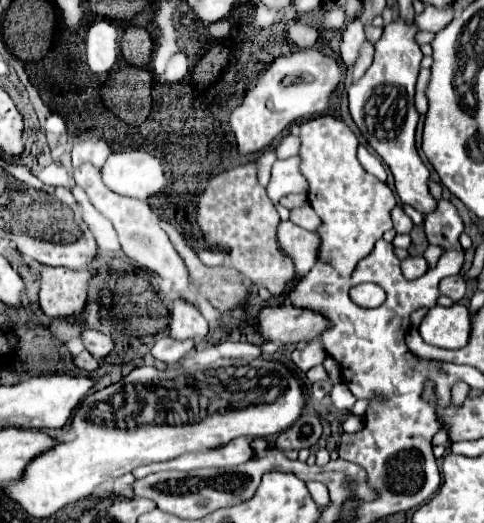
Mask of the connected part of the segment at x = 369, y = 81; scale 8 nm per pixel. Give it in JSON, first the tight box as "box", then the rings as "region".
{"box":[348,17,436,213],"region":[[[401,17],[384,27],[382,37],[376,41],[372,67],[348,87],[348,107],[362,137],[388,165],[400,201],[412,205],[420,213],[430,213],[436,207],[436,199],[432,199],[426,185],[430,171],[420,159],[414,143],[414,131],[420,119],[414,107],[414,85],[420,71],[422,51],[414,43],[414,31],[410,29],[414,29],[414,25],[406,25]]]}

